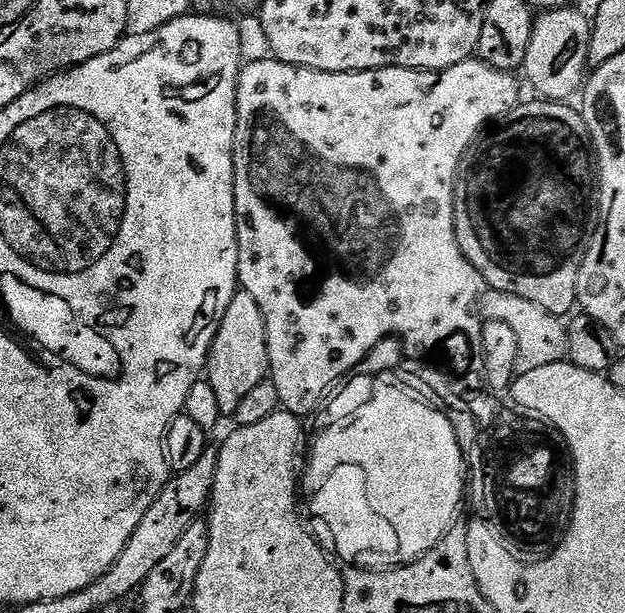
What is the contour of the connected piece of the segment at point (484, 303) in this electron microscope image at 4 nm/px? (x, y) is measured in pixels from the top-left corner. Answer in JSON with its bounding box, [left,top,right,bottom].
[479,289,569,375]

